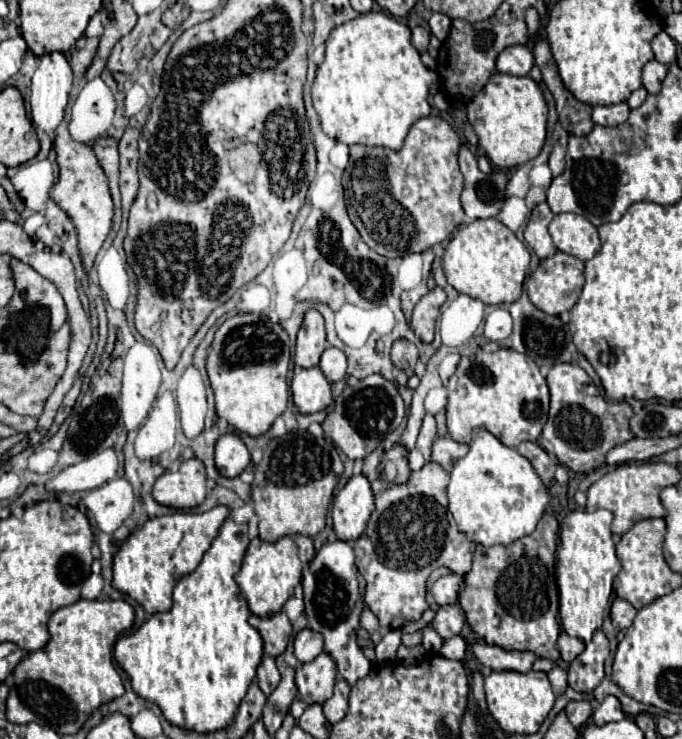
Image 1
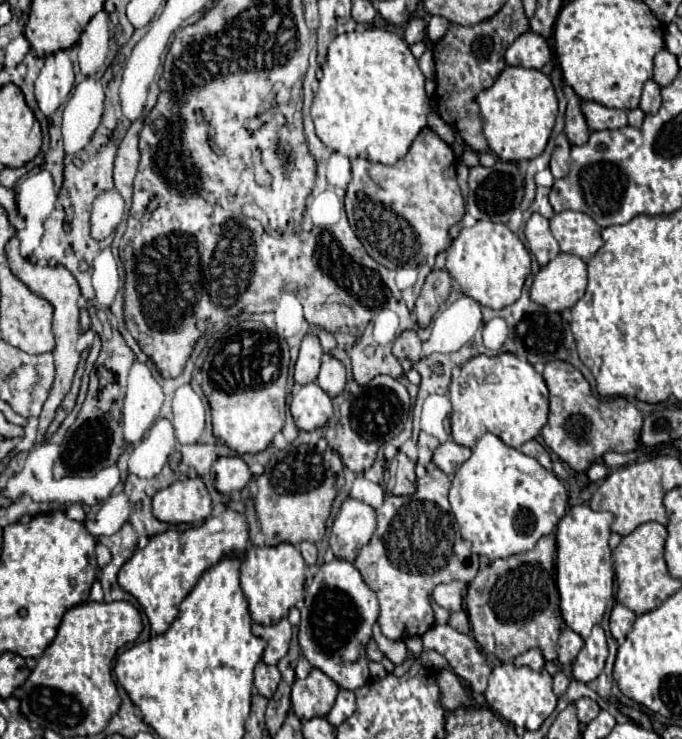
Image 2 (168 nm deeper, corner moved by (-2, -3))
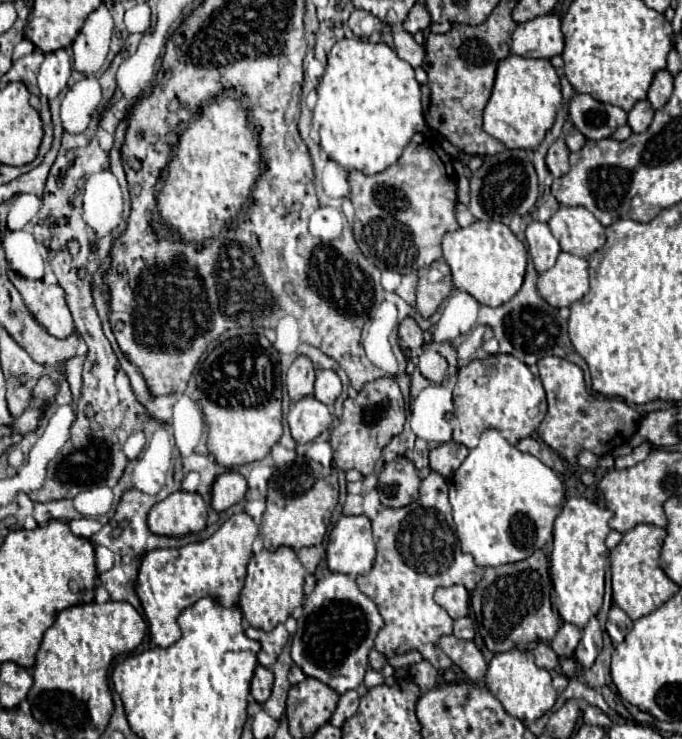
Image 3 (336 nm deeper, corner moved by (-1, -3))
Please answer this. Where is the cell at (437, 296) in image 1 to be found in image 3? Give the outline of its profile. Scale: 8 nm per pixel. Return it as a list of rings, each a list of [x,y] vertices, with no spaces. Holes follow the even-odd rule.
[[[444,259],[434,261],[434,265],[430,265],[430,269],[418,281],[418,289],[416,289],[418,313],[424,319],[428,319],[438,309],[438,305],[450,295],[452,289],[454,285],[452,285],[450,267],[446,265]]]

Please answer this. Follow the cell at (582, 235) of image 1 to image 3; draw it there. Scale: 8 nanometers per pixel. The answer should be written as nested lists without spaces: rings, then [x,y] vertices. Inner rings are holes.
[[[560,207],[548,221],[560,249],[578,257],[590,257],[606,243],[604,227],[584,207]]]

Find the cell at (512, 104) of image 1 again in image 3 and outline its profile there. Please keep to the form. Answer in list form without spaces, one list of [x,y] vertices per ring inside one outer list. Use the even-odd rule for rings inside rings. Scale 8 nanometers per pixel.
[[[508,55],[498,63],[492,97],[484,107],[482,129],[500,143],[504,143],[508,149],[534,151],[542,143],[546,131],[552,127],[560,105],[560,79],[550,61]]]

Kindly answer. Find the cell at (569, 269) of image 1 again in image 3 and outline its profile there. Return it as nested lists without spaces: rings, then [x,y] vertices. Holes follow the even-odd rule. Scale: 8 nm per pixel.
[[[560,253],[552,269],[538,275],[538,293],[552,307],[570,307],[588,293],[588,261]]]

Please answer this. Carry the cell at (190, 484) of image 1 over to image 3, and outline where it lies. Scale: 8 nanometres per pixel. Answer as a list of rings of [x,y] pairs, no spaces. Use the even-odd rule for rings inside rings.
[[[176,491],[150,509],[148,527],[156,535],[170,537],[198,533],[206,527],[206,503],[198,493]]]

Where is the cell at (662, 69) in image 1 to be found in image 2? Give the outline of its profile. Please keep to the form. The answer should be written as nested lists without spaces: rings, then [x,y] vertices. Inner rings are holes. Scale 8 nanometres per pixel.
[[[647,81],[645,89],[643,89],[643,95],[641,95],[641,105],[639,107],[645,115],[651,115],[651,113],[659,111],[659,105],[661,105],[661,89],[655,81]]]

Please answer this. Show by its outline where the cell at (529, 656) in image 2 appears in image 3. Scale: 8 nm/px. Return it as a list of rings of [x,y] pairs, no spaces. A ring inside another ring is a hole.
[[[538,643],[532,653],[534,653],[534,659],[536,659],[536,665],[542,667],[542,669],[554,669],[560,663],[558,655],[544,643]]]

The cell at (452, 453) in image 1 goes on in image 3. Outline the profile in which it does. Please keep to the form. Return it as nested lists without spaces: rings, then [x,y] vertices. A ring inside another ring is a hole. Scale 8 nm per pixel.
[[[448,441],[430,451],[430,469],[450,479],[456,473],[456,469],[462,465],[466,455],[468,455],[468,447],[456,441]]]

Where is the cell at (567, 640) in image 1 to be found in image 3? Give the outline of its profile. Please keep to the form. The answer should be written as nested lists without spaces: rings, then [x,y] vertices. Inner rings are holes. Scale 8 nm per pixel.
[[[564,623],[564,625],[560,627],[560,631],[556,633],[556,637],[554,637],[554,641],[552,641],[550,647],[554,649],[554,653],[556,653],[560,659],[568,659],[568,657],[574,655],[574,649],[576,649],[580,637],[582,637],[582,633],[580,633],[580,629],[578,629],[576,625]]]

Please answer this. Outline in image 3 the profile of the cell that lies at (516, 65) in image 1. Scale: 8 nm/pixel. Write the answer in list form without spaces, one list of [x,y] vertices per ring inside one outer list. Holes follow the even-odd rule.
[[[544,15],[520,23],[512,35],[512,53],[528,59],[552,59],[564,49],[560,17]]]

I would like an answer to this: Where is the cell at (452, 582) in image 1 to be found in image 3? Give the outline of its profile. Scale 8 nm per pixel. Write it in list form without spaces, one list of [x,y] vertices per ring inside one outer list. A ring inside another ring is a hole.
[[[450,585],[450,587],[440,587],[434,593],[434,601],[446,609],[446,613],[452,619],[458,617],[466,617],[468,615],[468,601],[470,601],[470,593],[466,591],[464,585]]]

